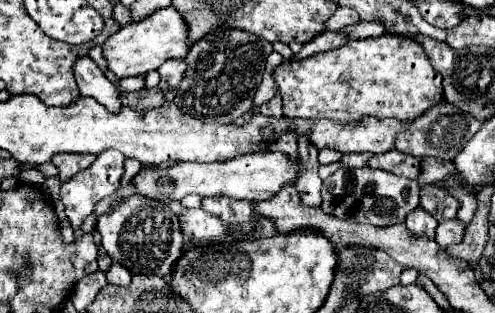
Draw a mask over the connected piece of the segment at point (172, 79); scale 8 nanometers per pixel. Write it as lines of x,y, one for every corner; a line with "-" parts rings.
172,59
172,61
166,61
158,67
158,73
160,73
160,79
166,81
168,85
172,87
178,87
178,83
182,81
182,75
184,75
184,61
182,59

